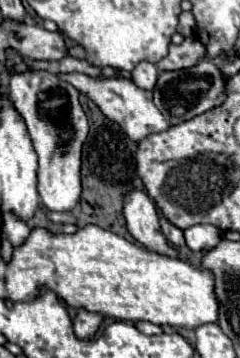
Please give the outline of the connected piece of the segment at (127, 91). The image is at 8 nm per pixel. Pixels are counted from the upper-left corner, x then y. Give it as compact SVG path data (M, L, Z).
M58 73L60 79L64 79L66 83L72 83L72 87L76 87L80 93L84 93L86 97L90 97L100 111L104 111L104 115L108 119L112 119L116 125L120 125L120 129L134 141L140 143L144 137L152 135L152 133L160 133L166 131L170 125L168 121L162 117L162 113L156 109L156 105L152 103L152 93L138 89L130 79L122 79L122 77L90 77L90 75L78 75L78 73Z

